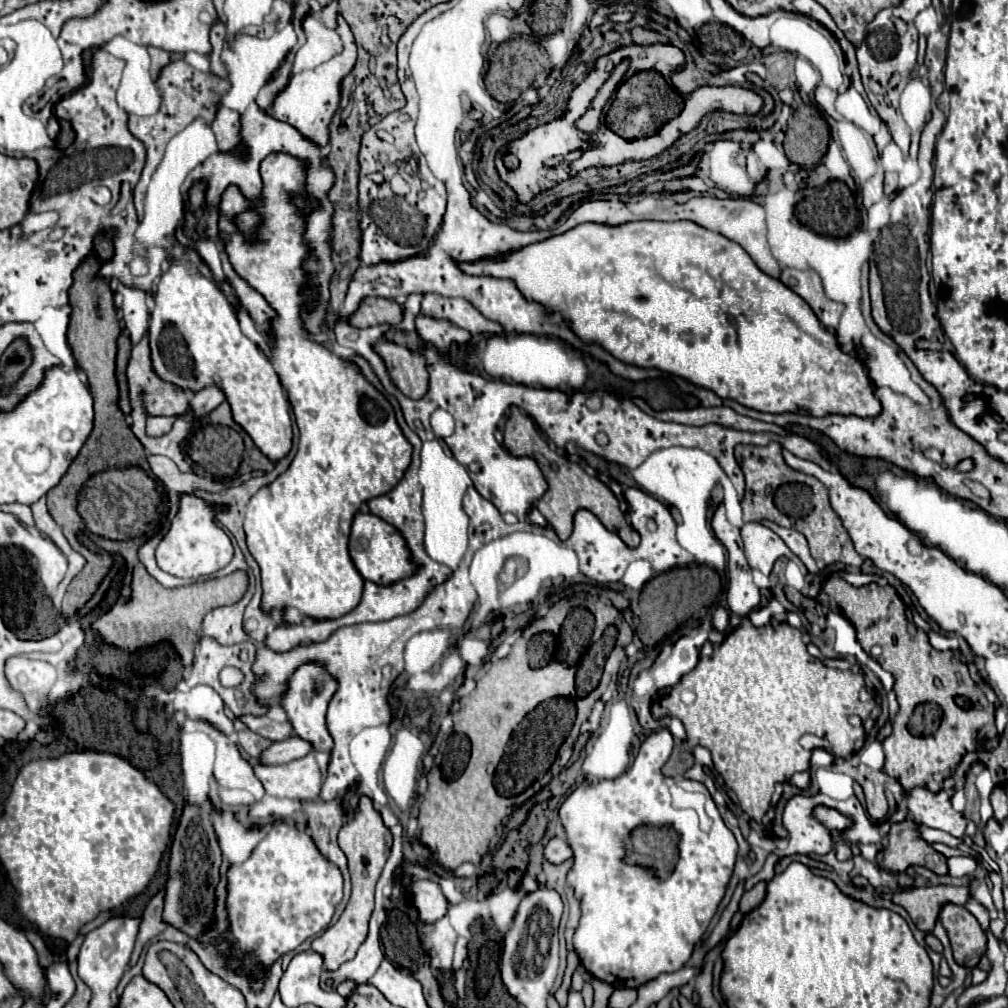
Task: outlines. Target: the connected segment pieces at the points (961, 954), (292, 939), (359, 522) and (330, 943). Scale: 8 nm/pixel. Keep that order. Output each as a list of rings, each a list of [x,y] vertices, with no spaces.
[[[952,902],[944,904],[940,908],[938,922],[944,926],[950,938],[954,960],[958,964],[964,964],[964,960],[974,952],[986,950],[986,934],[980,928],[978,920],[964,906],[956,906]]]
[[[274,822],[266,838],[256,846],[256,850],[250,854],[250,858],[242,864],[230,864],[226,870],[226,914],[228,914],[228,934],[236,940],[230,944],[224,936],[214,936],[212,946],[216,952],[226,956],[228,952],[234,952],[234,958],[226,958],[226,966],[232,970],[242,968],[244,956],[252,956],[254,962],[262,968],[262,972],[250,976],[250,988],[254,992],[260,992],[264,988],[264,982],[270,974],[270,966],[284,956],[290,950],[296,950],[306,938],[316,936],[322,932],[334,914],[334,908],[342,900],[342,874],[340,868],[334,862],[328,862],[324,854],[320,854],[320,848],[316,846],[316,840],[308,836],[306,832],[300,832],[294,824],[288,822]]]
[[[356,514],[350,534],[350,558],[360,576],[376,584],[392,584],[396,580],[410,576],[416,570],[410,562],[410,552],[406,550],[400,532],[374,514]]]
[[[360,796],[356,808],[352,808],[346,814],[346,822],[340,828],[340,848],[348,858],[348,868],[350,868],[350,876],[352,876],[352,896],[342,912],[342,916],[338,918],[336,924],[328,926],[318,938],[312,940],[312,950],[320,952],[324,956],[324,966],[326,970],[336,970],[342,962],[352,960],[356,950],[360,948],[360,944],[366,940],[368,934],[368,920],[374,908],[374,886],[376,880],[382,872],[382,866],[390,854],[390,842],[392,842],[392,834],[390,830],[384,826],[380,814],[374,810],[372,800],[368,796]]]

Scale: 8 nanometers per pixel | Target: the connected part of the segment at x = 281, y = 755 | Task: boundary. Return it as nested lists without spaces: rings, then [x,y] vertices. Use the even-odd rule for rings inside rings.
[[[290,736],[284,742],[276,742],[274,746],[270,746],[260,760],[268,766],[272,764],[286,764],[298,758],[304,758],[306,754],[312,752],[312,746],[308,746],[308,742],[304,742],[300,736]]]

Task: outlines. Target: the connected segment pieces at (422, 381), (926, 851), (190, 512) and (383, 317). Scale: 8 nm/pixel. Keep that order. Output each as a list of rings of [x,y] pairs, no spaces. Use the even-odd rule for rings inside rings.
[[[376,342],[374,344],[376,354],[386,364],[386,370],[390,374],[390,380],[394,386],[408,398],[422,398],[428,390],[428,372],[426,372],[426,362],[420,354],[410,352],[408,348],[402,348],[392,342]]]
[[[908,817],[890,826],[890,840],[884,850],[884,866],[892,872],[902,872],[908,866],[926,866],[936,874],[948,874],[946,856],[936,852],[918,831],[918,826]]]
[[[194,494],[178,496],[178,512],[170,522],[168,532],[160,536],[158,548],[154,552],[156,562],[164,572],[180,578],[198,578],[198,576],[210,576],[212,572],[224,568],[230,562],[234,550],[226,532],[214,522],[216,518],[214,514],[218,510],[216,506],[220,504],[206,502],[204,498],[198,498]]]
[[[364,298],[358,310],[348,318],[348,324],[354,328],[366,328],[376,324],[390,324],[396,326],[402,320],[402,308],[398,302],[388,298]]]

